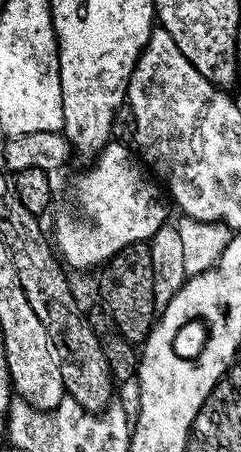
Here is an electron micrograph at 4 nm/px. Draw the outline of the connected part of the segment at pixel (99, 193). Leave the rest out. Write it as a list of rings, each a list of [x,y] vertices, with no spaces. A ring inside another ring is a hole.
[[[109,141],[104,150],[95,156],[93,163],[96,164],[76,183],[76,203],[80,206],[80,215],[57,217],[54,247],[69,268],[77,267],[80,271],[87,267],[99,268],[123,247],[151,239],[166,223],[164,203],[160,200],[161,188],[155,182],[148,183],[149,172],[134,151],[132,156],[131,150],[133,148],[129,144]]]

